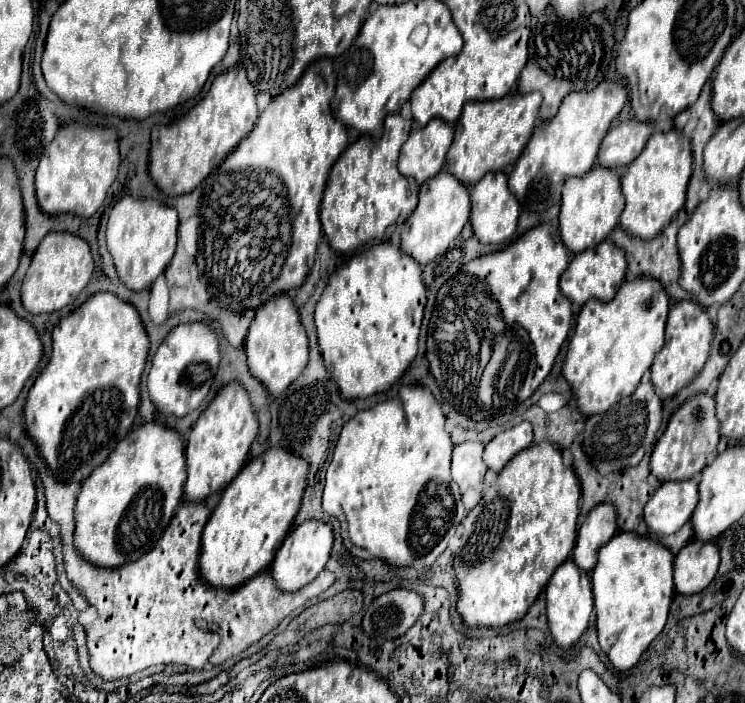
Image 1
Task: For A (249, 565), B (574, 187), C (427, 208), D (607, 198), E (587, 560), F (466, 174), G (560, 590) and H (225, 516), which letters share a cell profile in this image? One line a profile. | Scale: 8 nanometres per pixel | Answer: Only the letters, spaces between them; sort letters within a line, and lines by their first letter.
A H
B D
C
E
F
G

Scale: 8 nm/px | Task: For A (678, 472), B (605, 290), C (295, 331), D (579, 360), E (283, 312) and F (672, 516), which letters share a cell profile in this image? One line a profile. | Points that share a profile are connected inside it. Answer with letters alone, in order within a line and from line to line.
A
B
C E
D
F

